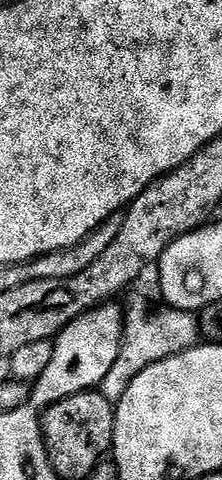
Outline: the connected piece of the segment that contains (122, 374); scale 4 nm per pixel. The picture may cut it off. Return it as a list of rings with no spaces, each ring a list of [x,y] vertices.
[[[134,293],[126,298],[121,351],[113,367],[109,367],[109,375],[101,378],[101,392],[112,403],[118,403],[123,398],[125,391],[129,391],[129,383],[133,383],[133,379],[137,379],[145,367],[153,367],[153,363],[161,363],[161,359],[194,349],[201,341],[199,318],[192,310],[162,307],[154,313],[150,303],[141,294]]]

